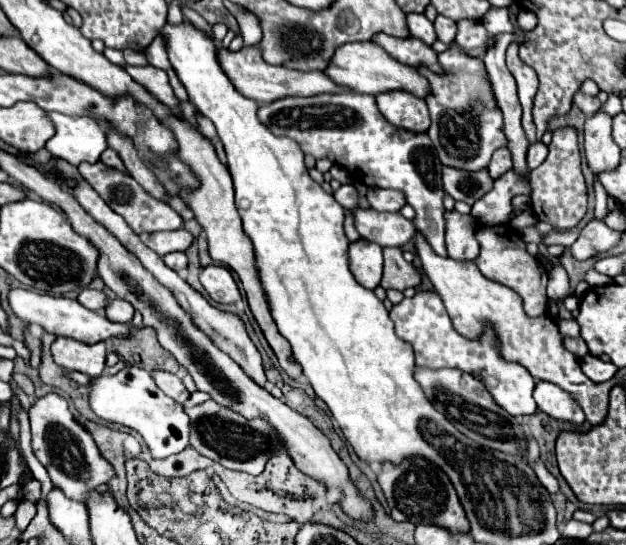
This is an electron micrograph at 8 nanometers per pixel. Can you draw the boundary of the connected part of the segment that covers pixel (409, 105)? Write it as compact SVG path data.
M391 90L375 96L379 112L393 126L403 126L405 130L427 132L429 128L429 110L423 98L411 96L411 92Z

